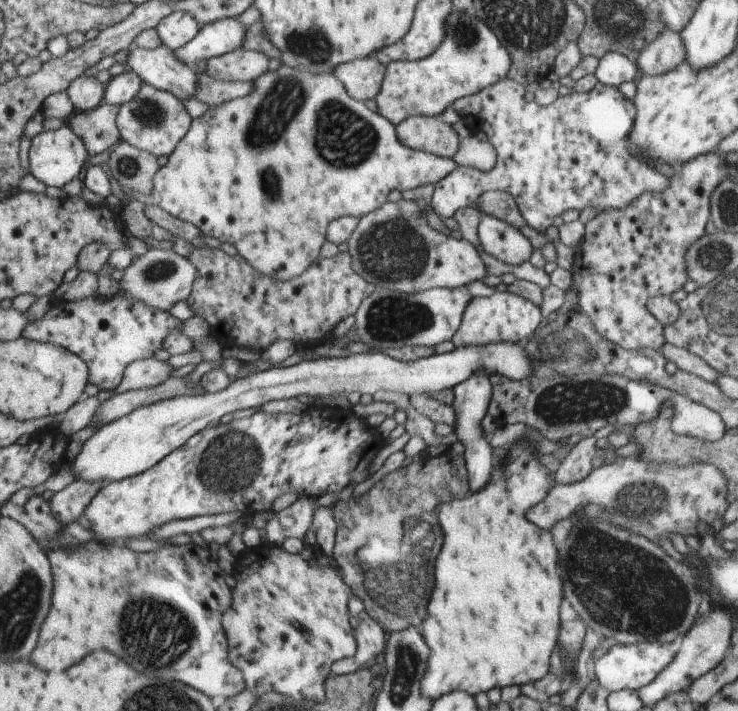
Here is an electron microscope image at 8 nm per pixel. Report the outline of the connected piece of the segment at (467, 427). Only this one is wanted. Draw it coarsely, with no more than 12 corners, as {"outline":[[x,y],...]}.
{"outline":[[476,373],[453,391],[452,438],[465,446],[471,489],[489,481],[492,448],[482,430],[493,385]]}

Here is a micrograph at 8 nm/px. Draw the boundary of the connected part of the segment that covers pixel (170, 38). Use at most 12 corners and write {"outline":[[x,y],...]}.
{"outline":[[176,11],[158,26],[163,44],[175,51],[203,29],[186,11]]}

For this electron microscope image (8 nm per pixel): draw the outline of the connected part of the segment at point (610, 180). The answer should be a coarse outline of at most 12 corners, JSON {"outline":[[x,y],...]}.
{"outline":[[506,77],[454,102],[497,150],[434,185],[440,217],[489,191],[546,231],[668,177],[631,149],[615,86],[526,101]]}

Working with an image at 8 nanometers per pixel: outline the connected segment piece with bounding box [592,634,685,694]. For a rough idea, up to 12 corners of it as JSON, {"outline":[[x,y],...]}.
{"outline":[[683,641],[613,644],[594,676],[638,691],[674,662]]}

